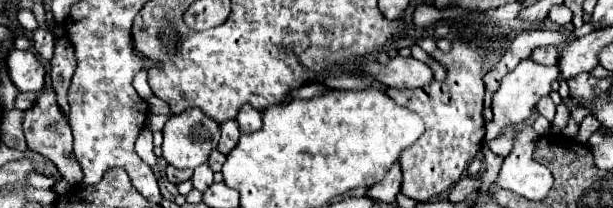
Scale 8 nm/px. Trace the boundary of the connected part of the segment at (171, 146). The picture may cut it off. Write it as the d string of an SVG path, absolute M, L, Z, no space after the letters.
M190 109L180 115L172 115L170 121L164 125L162 133L164 133L162 157L168 161L168 165L174 165L178 169L196 169L198 165L206 163L210 151L216 149L220 141L220 131L216 121L208 119L200 109Z

